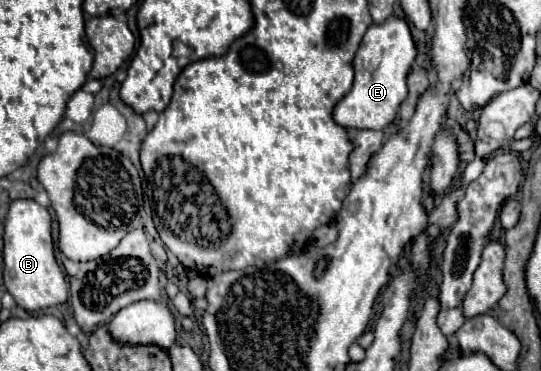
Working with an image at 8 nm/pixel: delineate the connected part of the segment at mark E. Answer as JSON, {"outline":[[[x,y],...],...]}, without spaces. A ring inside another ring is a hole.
{"outline":[[[388,17],[382,23],[372,23],[360,43],[360,49],[354,57],[354,85],[348,95],[342,97],[342,101],[334,107],[334,119],[346,129],[384,129],[390,125],[398,113],[400,103],[408,95],[406,87],[406,77],[410,73],[410,67],[416,59],[416,45],[410,35],[410,27],[404,19],[400,17]]]}

